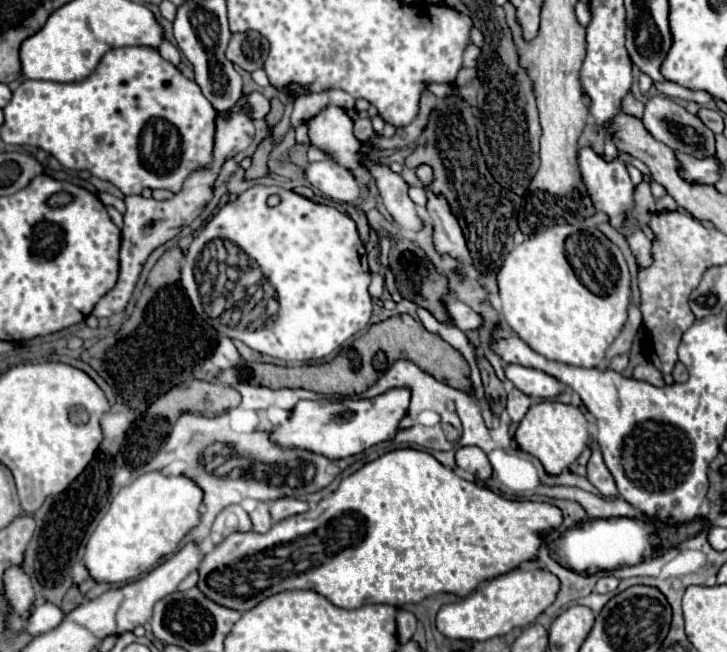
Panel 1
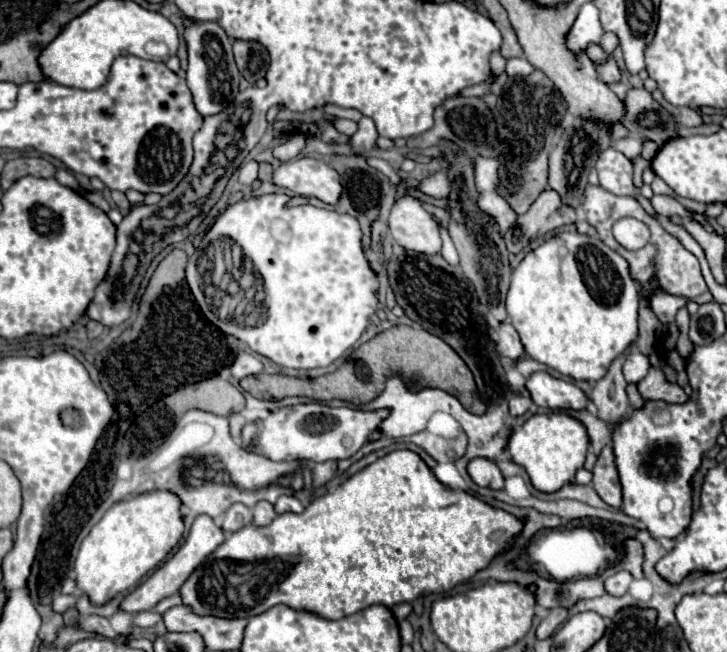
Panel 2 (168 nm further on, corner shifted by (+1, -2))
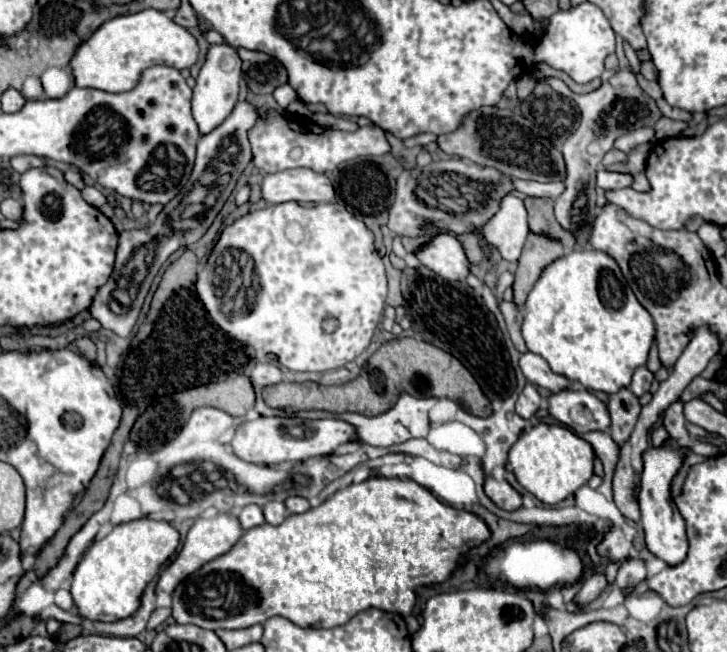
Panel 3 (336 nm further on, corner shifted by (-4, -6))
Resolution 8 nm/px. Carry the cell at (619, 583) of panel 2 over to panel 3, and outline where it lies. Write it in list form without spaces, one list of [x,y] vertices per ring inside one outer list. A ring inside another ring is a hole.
[[[629,558],[625,560],[621,566],[619,566],[619,572],[617,572],[617,578],[615,578],[615,584],[619,588],[625,588],[625,584],[639,584],[641,580],[647,578],[647,568],[645,568],[645,562],[641,558]]]

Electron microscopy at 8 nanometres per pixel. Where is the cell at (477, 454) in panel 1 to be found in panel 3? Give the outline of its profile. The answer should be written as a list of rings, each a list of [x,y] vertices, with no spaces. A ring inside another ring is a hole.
[[[487,478],[485,482],[485,494],[501,508],[501,510],[507,510],[507,512],[515,512],[521,508],[523,504],[523,498],[521,494],[509,484],[509,482],[497,482],[495,478]]]

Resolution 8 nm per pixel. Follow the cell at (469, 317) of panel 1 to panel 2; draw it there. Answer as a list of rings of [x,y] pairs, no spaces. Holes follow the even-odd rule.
[[[502,322],[498,324],[496,328],[486,324],[486,338],[496,346],[496,352],[510,358],[510,360],[516,360],[524,354],[524,348],[520,344],[520,338],[516,336],[516,330],[512,328],[510,322]]]

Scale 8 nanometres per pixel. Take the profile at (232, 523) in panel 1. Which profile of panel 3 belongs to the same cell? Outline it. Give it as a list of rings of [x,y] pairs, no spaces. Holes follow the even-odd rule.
[[[257,504],[245,506],[245,508],[241,510],[241,514],[239,514],[239,520],[241,520],[241,526],[243,526],[245,530],[255,528],[255,526],[261,526],[261,524],[265,522],[263,510],[261,510],[261,506],[257,506]]]

